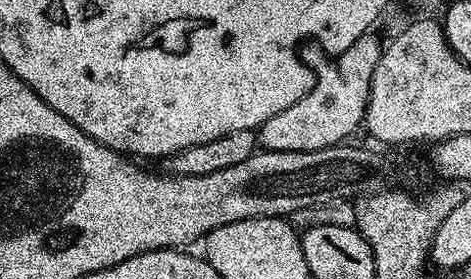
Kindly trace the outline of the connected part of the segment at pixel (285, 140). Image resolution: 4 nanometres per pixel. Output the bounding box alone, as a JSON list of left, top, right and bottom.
[258,32,383,152]

